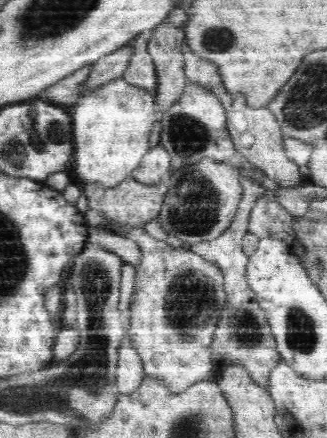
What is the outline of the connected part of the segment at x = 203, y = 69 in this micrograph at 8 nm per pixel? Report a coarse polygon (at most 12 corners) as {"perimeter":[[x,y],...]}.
{"perimeter":[[186,45],[184,69],[190,82],[209,87],[227,108],[234,99],[217,63]]}

